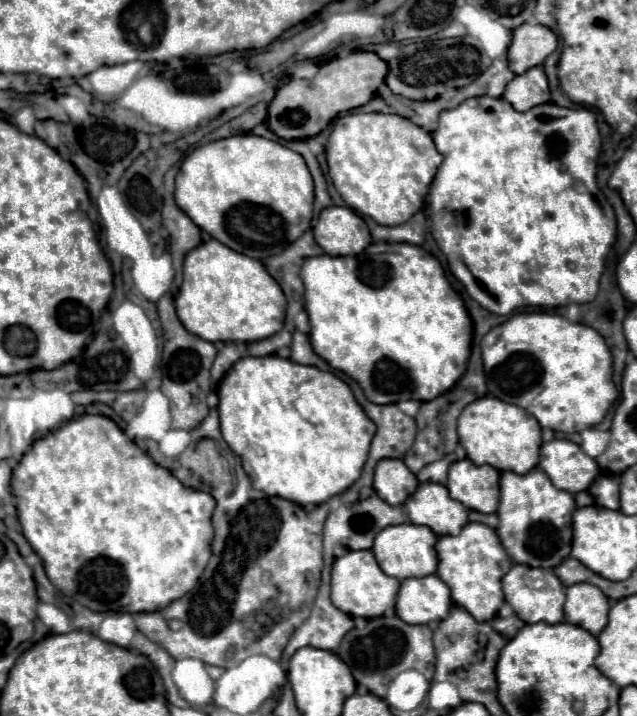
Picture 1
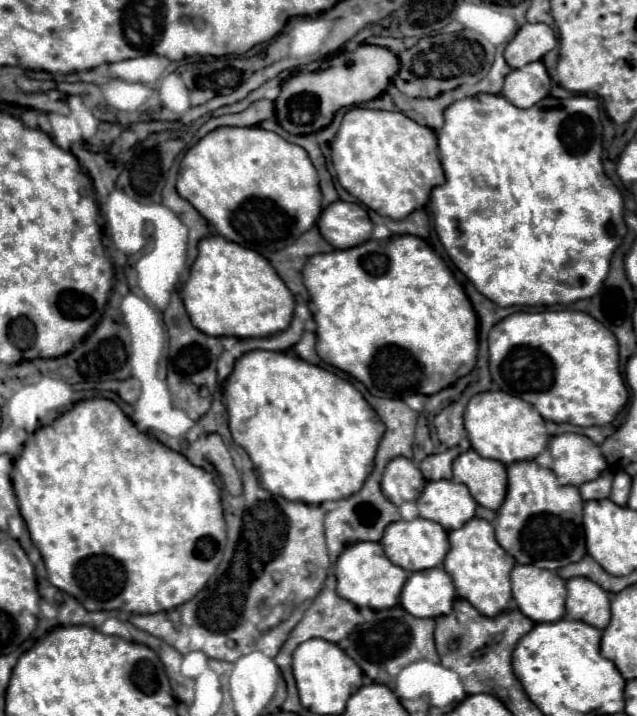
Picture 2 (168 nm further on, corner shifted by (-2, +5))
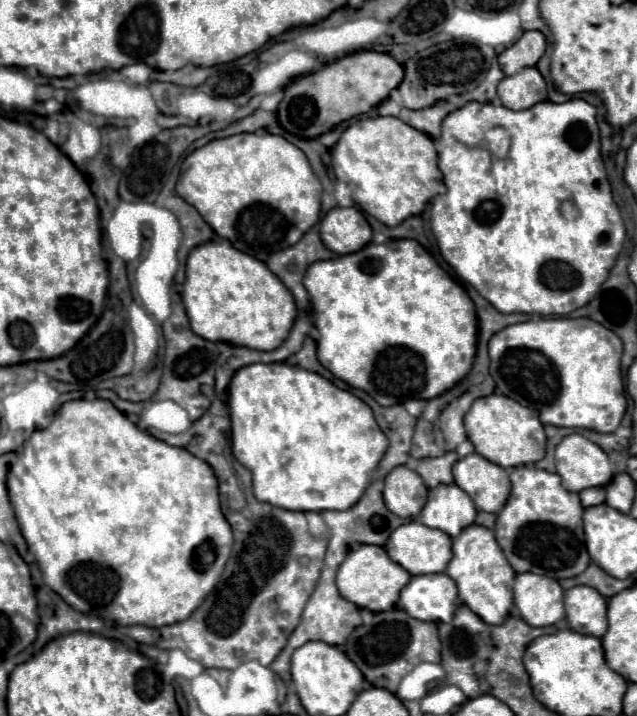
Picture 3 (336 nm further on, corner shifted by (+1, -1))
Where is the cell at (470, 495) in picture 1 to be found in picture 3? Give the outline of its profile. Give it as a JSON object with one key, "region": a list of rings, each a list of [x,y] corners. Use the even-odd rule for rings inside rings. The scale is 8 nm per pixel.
{"region":[[[477,453],[461,457],[455,463],[453,477],[475,499],[475,507],[485,513],[499,513],[511,491],[509,473]]]}

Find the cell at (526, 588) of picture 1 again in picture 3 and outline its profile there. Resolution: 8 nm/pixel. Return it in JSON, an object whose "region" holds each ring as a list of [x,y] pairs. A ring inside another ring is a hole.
{"region":[[[519,573],[513,585],[513,599],[521,619],[531,627],[549,627],[565,619],[563,589],[551,577]]]}

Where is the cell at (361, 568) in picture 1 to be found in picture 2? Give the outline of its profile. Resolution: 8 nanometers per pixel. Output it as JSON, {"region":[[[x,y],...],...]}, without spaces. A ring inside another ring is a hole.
{"region":[[[360,541],[344,549],[344,553],[338,557],[334,567],[336,579],[338,579],[338,595],[342,599],[352,601],[356,607],[370,607],[370,609],[390,609],[398,605],[398,597],[402,591],[402,585],[408,577],[408,573],[394,565],[386,555],[380,543]]]}

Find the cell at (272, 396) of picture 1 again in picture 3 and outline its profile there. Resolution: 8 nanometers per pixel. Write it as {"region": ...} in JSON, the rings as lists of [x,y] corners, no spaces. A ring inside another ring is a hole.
{"region":[[[253,363],[253,365],[241,367],[229,383],[229,415],[231,415],[231,449],[233,449],[235,459],[253,473],[255,497],[259,501],[265,501],[265,503],[271,503],[275,507],[289,509],[289,511],[325,511],[325,509],[345,511],[345,509],[349,509],[351,505],[355,505],[359,501],[359,497],[367,489],[371,473],[379,465],[379,461],[387,449],[387,437],[375,423],[375,417],[373,417],[373,411],[369,409],[369,405],[365,405],[351,391],[339,389],[329,379],[325,379],[317,373],[305,371],[297,365],[289,365],[289,363]]]}

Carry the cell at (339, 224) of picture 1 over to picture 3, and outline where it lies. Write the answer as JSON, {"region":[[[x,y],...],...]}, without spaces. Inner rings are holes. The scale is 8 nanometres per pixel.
{"region":[[[335,207],[321,219],[321,239],[333,253],[355,253],[371,241],[371,227],[357,207]]]}

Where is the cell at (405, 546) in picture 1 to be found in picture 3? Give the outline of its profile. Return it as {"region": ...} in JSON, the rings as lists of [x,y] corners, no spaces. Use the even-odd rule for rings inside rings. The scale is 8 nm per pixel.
{"region":[[[419,521],[405,523],[391,533],[391,539],[385,545],[387,555],[399,563],[411,575],[425,575],[425,573],[443,573],[447,563],[451,561],[451,537],[443,531],[435,531],[431,527],[423,527]]]}

